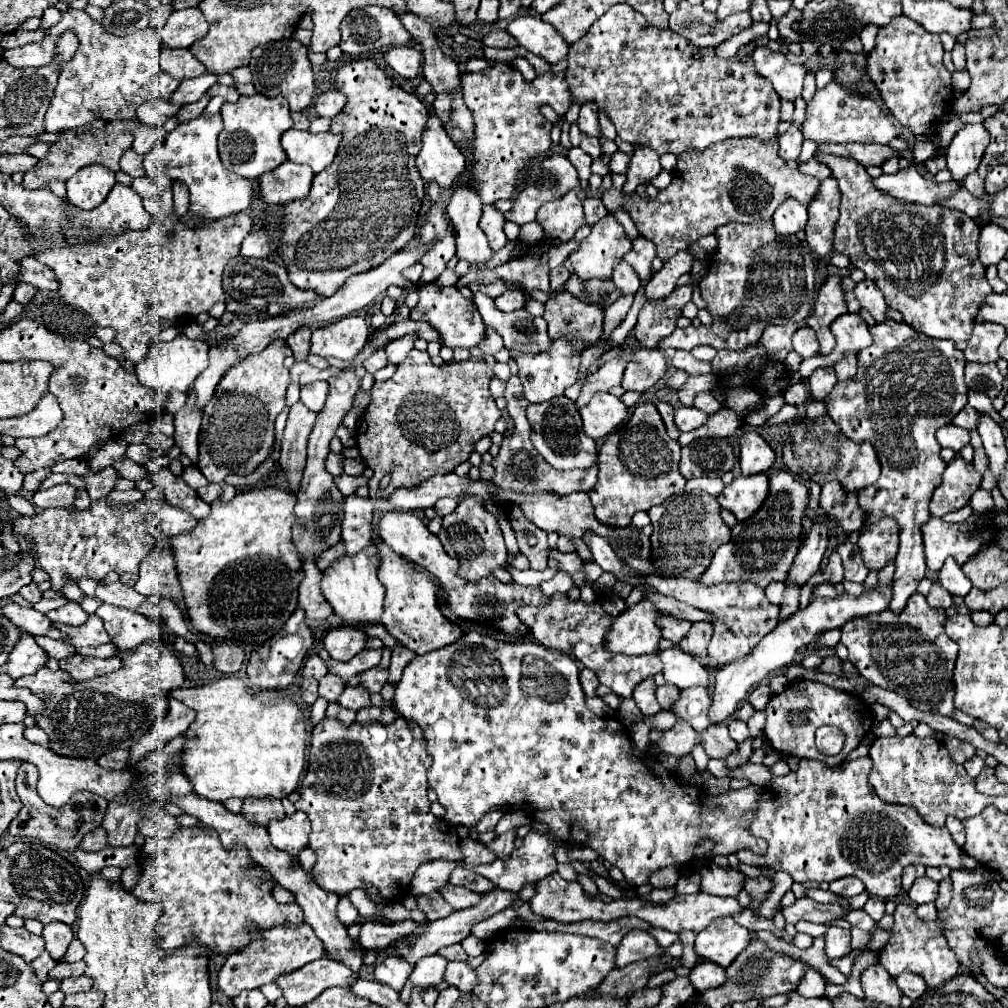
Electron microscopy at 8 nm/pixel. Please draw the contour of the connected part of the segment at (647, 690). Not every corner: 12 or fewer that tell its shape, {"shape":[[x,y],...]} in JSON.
{"shape":[[652,679],[636,687],[632,699],[644,715],[660,711]]}

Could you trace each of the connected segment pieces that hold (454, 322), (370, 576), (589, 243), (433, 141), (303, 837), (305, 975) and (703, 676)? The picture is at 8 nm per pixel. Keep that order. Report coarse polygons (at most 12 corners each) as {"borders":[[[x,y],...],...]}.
{"borders":[[[424,285],[410,319],[440,345],[472,349],[486,339],[476,305],[456,287]],[[372,547],[344,555],[322,595],[348,623],[378,623],[384,585]],[[608,215],[569,260],[585,281],[612,279],[630,249],[623,226]],[[434,113],[416,167],[426,183],[450,187],[466,167]],[[304,811],[268,823],[276,849],[298,855],[308,845]],[[322,957],[284,975],[286,1003],[300,1007],[328,987],[348,987],[354,973]],[[680,647],[660,653],[678,689],[708,687],[708,671]]]}

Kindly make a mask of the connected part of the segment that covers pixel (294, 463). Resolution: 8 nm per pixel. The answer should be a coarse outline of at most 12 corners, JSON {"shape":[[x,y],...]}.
{"shape":[[300,401],[288,413],[280,467],[292,491],[306,463],[306,443],[318,415]]}

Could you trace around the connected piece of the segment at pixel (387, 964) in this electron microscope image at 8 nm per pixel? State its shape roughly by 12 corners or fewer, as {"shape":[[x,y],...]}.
{"shape":[[386,957],[374,977],[402,991],[412,965],[402,957]]}

